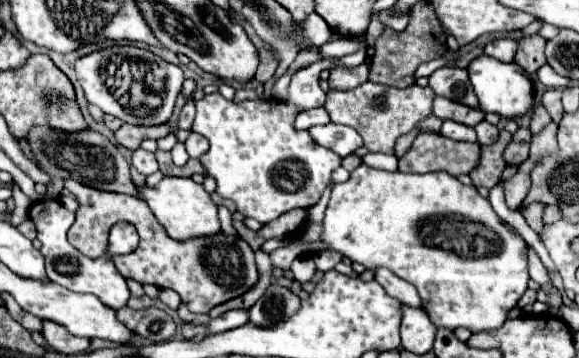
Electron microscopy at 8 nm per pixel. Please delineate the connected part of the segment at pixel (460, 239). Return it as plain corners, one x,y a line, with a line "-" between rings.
366,164
358,166
350,180
336,184
330,194
326,208
326,218
322,226
322,236
316,244
294,244
270,252
272,264
284,270
290,268
292,260
302,254
314,254
320,250
336,250
352,262
360,262
366,268
388,268
402,280
414,284
424,302
434,326
444,328
468,328
472,332
482,332
490,328
500,328
508,312
518,304
528,288
528,246
522,236
502,222
492,210
490,202
482,198
474,186
464,186
458,178
448,172
428,172
428,174
404,174
400,170
386,172
374,170

